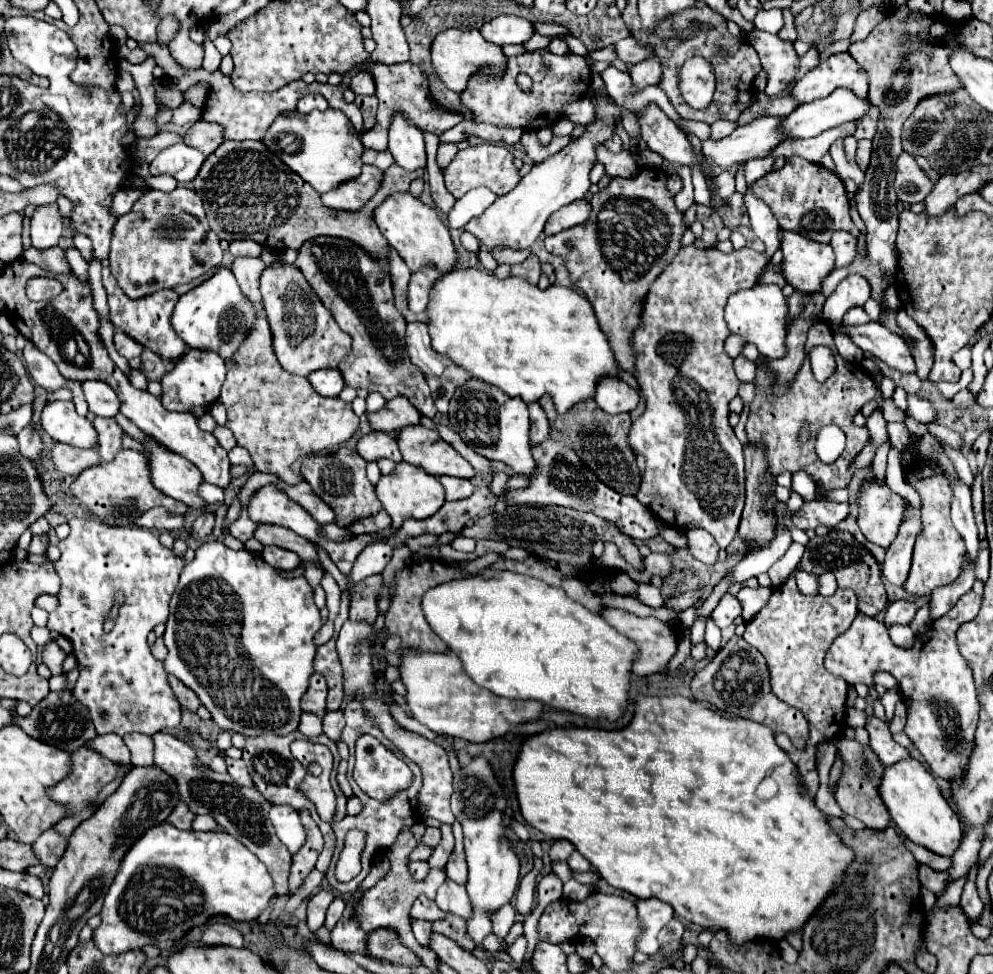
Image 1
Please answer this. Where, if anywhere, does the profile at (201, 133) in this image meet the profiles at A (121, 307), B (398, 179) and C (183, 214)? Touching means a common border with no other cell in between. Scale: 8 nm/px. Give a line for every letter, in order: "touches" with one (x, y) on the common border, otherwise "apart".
A: apart
B: touches (215, 149)
C: apart

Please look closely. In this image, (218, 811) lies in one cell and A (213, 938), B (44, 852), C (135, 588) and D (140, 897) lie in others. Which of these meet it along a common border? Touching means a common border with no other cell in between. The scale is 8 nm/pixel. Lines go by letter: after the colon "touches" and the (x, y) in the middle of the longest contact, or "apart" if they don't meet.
A: apart
B: apart
C: touches (160, 731)
D: touches (254, 855)

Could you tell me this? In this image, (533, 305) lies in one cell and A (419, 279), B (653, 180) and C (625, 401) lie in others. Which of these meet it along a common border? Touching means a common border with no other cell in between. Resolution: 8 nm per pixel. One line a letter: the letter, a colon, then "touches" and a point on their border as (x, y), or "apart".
A: touches (430, 292)
B: touches (598, 323)
C: touches (600, 380)

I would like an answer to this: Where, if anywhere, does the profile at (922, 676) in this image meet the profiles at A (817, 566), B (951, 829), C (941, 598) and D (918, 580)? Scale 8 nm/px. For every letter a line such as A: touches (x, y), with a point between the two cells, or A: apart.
A: touches (867, 615)
B: touches (929, 770)
C: touches (951, 607)
D: apart

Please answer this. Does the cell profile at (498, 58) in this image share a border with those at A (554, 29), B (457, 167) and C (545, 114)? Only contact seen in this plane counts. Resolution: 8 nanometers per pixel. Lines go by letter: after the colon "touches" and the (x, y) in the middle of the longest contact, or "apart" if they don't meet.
A: apart
B: apart
C: touches (487, 75)

